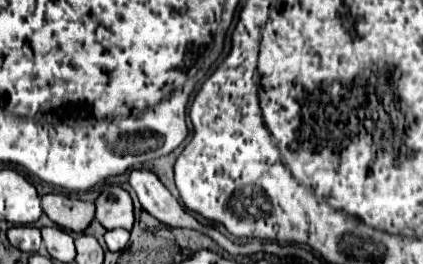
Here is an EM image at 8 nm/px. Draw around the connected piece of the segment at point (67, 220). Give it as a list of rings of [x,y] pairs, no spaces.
[[[45,195],[41,199],[45,215],[57,223],[59,227],[65,227],[69,231],[85,231],[89,223],[95,217],[95,205],[85,203],[79,199],[69,199],[65,195]]]

